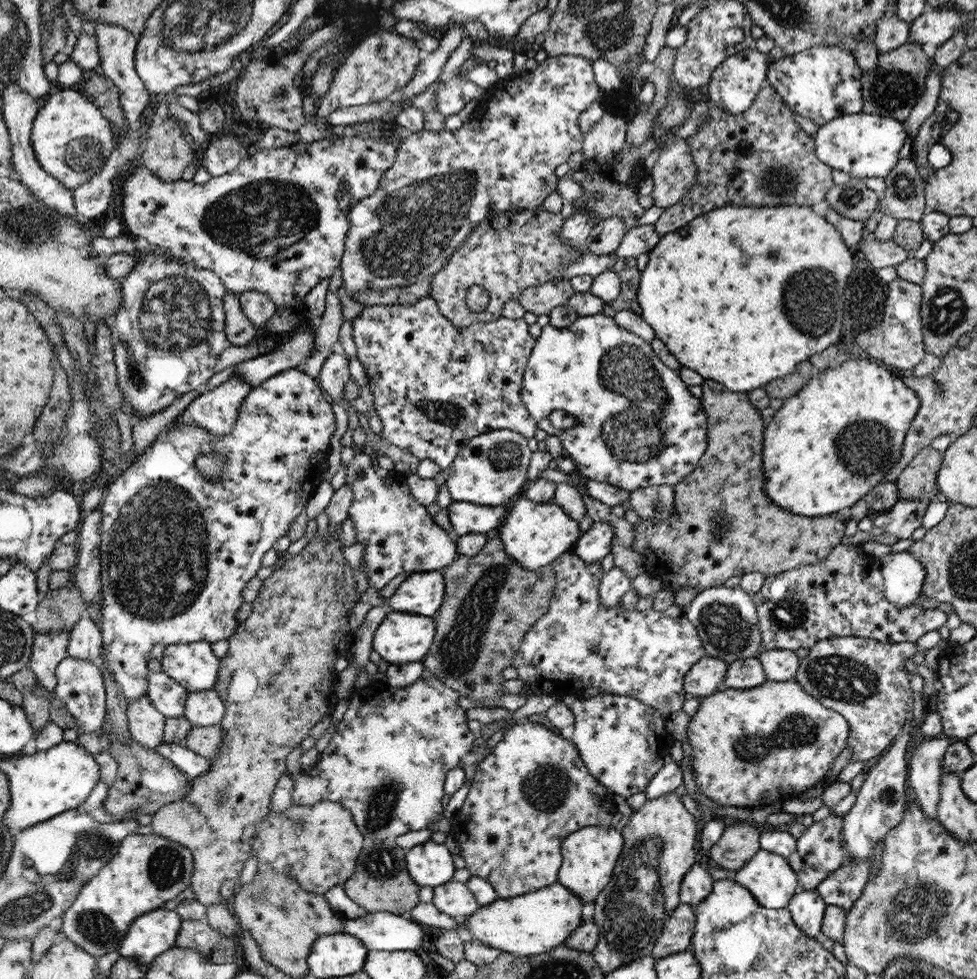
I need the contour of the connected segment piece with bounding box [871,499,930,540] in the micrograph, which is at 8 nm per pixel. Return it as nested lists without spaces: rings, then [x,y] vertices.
[[[900,499],[887,513],[873,516],[871,530],[882,528],[885,534],[892,534],[896,538],[911,538],[912,533],[922,524],[922,517],[929,507],[925,500]]]

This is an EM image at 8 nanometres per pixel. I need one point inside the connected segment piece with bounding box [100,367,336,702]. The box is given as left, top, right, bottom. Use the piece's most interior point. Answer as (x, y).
(177, 550)

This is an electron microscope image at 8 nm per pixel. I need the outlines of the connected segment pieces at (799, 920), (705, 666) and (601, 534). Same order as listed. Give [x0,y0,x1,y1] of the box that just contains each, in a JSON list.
[[787,890,827,938],[685,657,729,698],[572,520,614,562]]

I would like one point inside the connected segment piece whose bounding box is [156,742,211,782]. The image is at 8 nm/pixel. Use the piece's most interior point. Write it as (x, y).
(193, 765)

